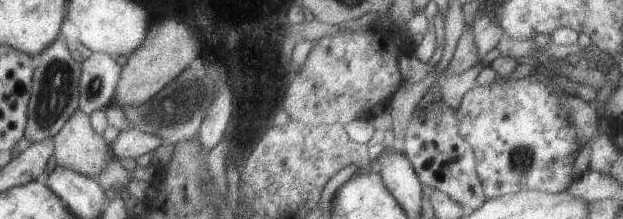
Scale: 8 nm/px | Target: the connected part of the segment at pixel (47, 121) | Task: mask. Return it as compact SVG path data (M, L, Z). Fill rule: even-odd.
M65 35L56 38L43 52L36 57L34 85L28 106L28 127L26 136L30 144L40 143L48 138L55 138L69 119L80 109L80 90L82 64L67 48Z

